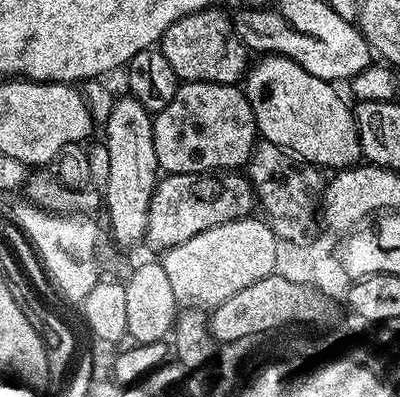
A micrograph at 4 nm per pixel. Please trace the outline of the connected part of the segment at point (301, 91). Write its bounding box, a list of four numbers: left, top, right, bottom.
[242,55,362,171]

